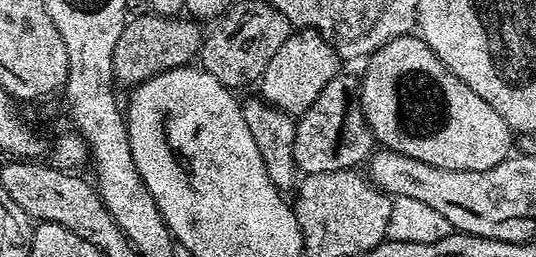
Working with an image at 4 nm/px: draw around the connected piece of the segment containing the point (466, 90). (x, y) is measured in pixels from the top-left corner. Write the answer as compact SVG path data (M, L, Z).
M420 35L394 36L382 48L376 48L367 63L365 77L362 75L359 80L359 103L365 121L373 131L374 141L380 147L407 154L431 166L464 172L491 170L491 166L499 166L499 162L514 151L515 136L507 122L503 122L503 118L499 118L499 114L495 114L495 110L491 110L491 106L487 106L487 102L467 86L467 82L451 74Z

